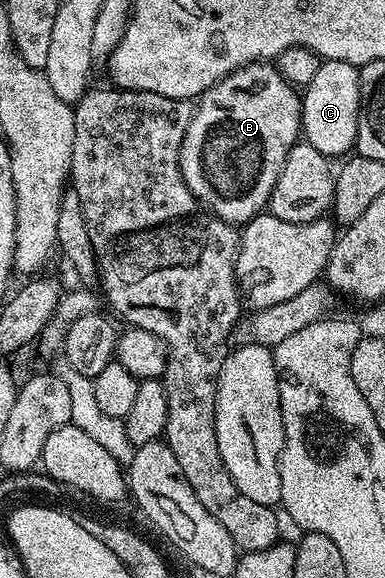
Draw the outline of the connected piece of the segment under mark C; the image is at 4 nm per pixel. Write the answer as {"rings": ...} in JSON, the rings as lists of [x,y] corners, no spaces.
{"rings":[[[323,60],[312,82],[304,86],[302,97],[302,131],[305,143],[316,146],[327,158],[345,157],[358,137],[360,98],[359,69],[343,60]]]}

